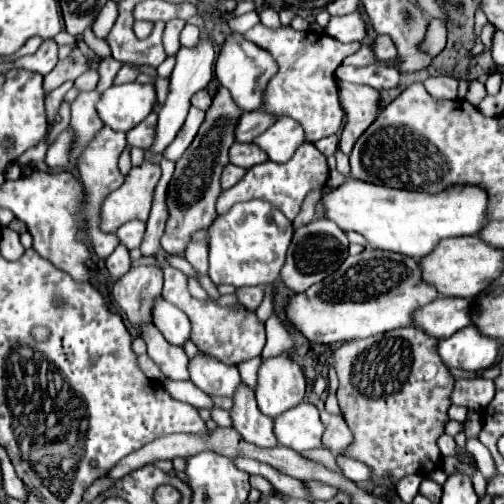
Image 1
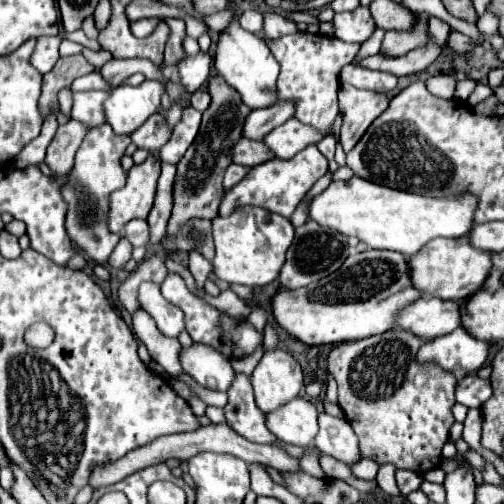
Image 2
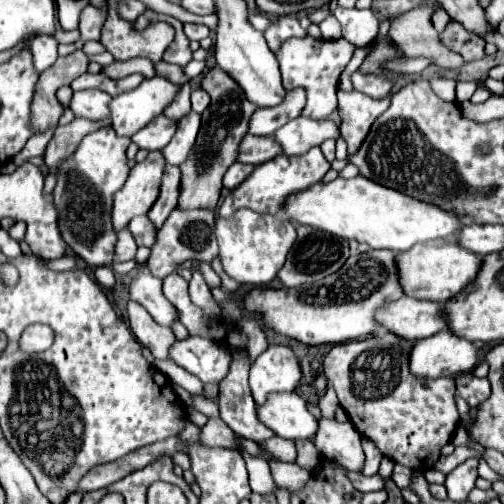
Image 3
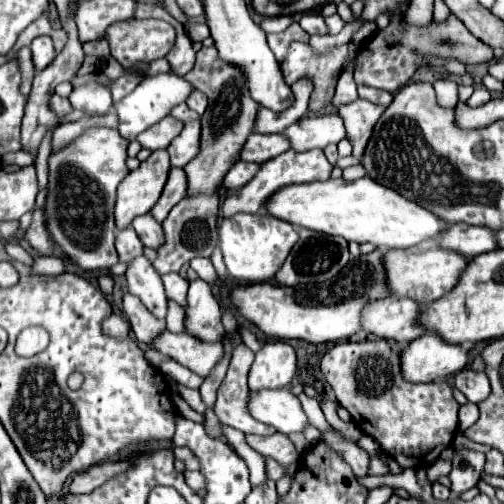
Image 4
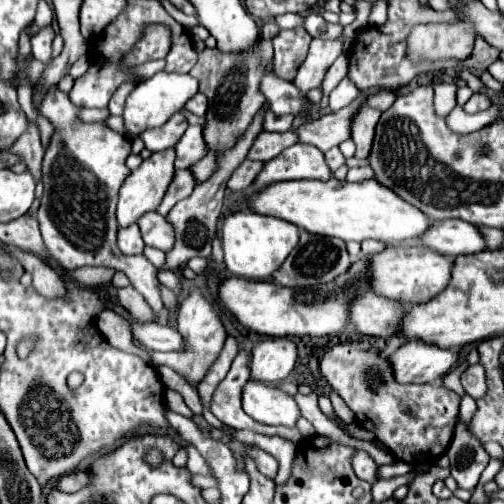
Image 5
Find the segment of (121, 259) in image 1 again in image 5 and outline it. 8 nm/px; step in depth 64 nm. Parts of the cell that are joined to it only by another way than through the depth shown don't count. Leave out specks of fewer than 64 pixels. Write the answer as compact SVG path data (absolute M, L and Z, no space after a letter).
M136 224L118 230L118 246L124 254L142 254L144 242L140 236L140 228Z

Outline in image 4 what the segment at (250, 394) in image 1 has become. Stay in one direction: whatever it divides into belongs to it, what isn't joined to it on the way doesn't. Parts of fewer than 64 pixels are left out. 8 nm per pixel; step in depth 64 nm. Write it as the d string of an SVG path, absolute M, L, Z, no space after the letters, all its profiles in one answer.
M238 344L230 360L228 374L218 388L214 412L222 424L228 424L244 434L268 436L272 434L272 428L254 420L246 406L250 391L246 380L248 380L248 370L252 366L252 360L254 360L254 352L244 344Z

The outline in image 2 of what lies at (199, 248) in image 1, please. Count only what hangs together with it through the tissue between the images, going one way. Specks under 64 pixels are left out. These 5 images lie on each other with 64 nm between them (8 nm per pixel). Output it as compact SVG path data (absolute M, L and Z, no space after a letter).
M194 250L194 252L188 254L188 268L190 268L190 272L192 272L194 280L196 280L196 286L198 286L200 290L204 290L204 282L206 282L206 278L208 278L210 270L212 270L212 264L210 264L200 252Z

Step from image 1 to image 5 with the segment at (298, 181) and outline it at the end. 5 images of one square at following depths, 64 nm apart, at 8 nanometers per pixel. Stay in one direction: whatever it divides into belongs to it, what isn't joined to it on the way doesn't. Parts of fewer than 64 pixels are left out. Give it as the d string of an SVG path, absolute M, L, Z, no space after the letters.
M294 144L286 148L280 156L266 162L262 172L252 184L252 190L258 192L266 184L280 182L280 180L304 180L304 178L316 178L316 180L328 180L330 168L324 160L324 154L316 150L310 144Z

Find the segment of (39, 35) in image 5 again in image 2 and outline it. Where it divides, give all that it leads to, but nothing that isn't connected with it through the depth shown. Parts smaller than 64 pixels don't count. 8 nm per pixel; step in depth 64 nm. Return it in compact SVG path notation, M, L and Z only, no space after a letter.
M40 36L36 38L36 48L34 54L30 58L32 66L40 72L46 74L54 68L54 64L58 62L58 46L60 46L60 38L58 36Z

